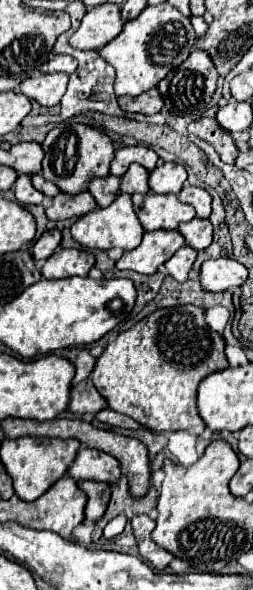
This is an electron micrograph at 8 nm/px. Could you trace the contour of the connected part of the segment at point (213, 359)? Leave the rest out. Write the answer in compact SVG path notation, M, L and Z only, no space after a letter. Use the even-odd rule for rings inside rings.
M191 304L161 308L139 322L135 328L119 334L103 350L91 372L93 382L87 378L85 382L79 382L71 388L67 410L73 414L91 412L97 414L95 418L99 422L127 430L145 426L151 432L187 430L189 434L199 436L205 430L205 424L197 416L197 386L207 374L225 370L227 366L229 362L225 358L225 340L207 326L203 308Z

